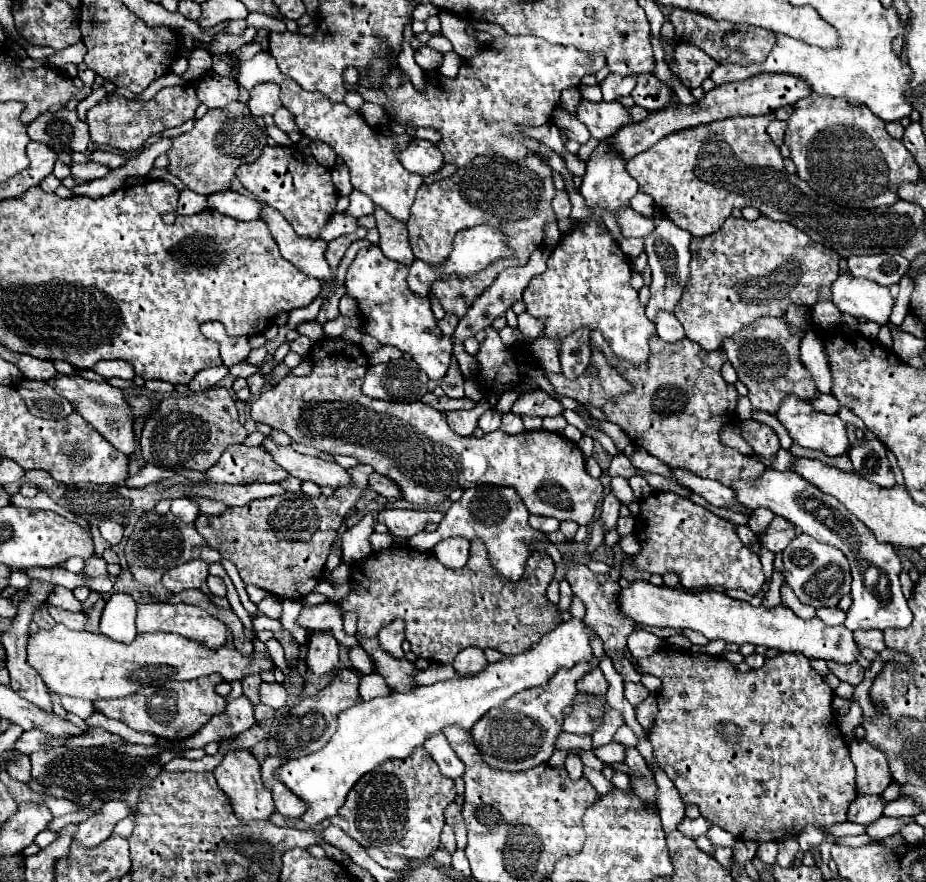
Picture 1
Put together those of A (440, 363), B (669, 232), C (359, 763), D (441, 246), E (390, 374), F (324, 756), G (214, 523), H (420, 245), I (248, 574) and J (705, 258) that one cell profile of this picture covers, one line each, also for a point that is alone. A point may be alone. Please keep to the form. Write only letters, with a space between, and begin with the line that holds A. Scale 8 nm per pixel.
A
B
C F
D H
E
G I
J

